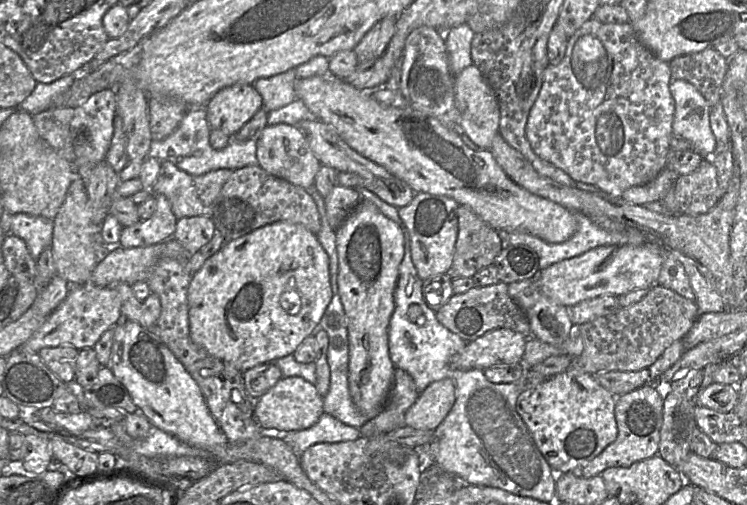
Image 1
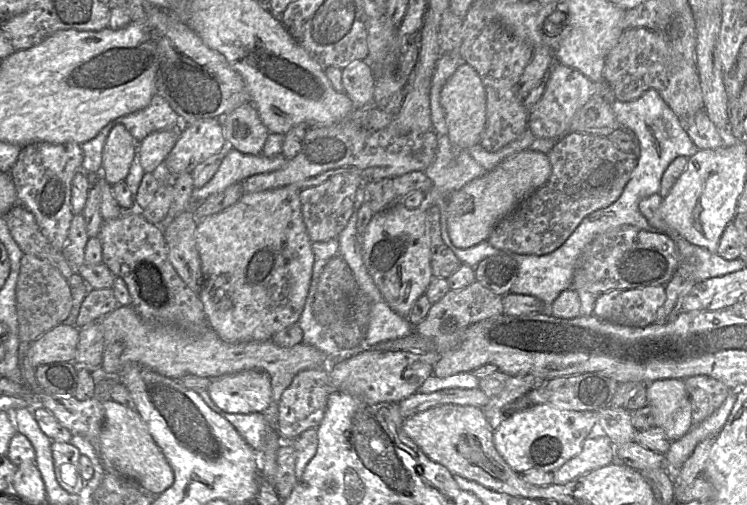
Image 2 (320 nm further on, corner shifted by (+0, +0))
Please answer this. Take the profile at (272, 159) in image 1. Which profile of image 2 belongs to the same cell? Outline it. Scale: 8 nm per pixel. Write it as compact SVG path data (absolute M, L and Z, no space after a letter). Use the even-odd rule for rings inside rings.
M251 103L243 104L221 118L221 123L228 147L244 154L262 153L270 133Z

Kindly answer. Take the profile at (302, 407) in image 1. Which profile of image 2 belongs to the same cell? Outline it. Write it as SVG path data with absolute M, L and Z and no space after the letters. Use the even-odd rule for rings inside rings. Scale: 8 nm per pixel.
M245 370L211 379L207 392L227 413L263 413L272 402L271 380L262 370Z

